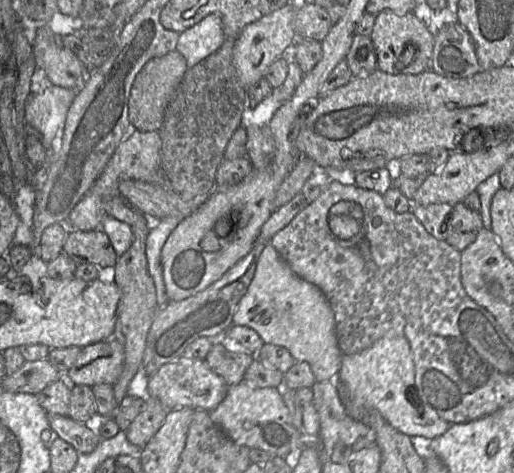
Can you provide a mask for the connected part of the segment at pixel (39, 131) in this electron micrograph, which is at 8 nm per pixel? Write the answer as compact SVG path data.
M51 86L41 94L29 94L25 104L26 134L38 137L45 149L50 148L58 128L64 128L68 110L75 99L76 90Z

